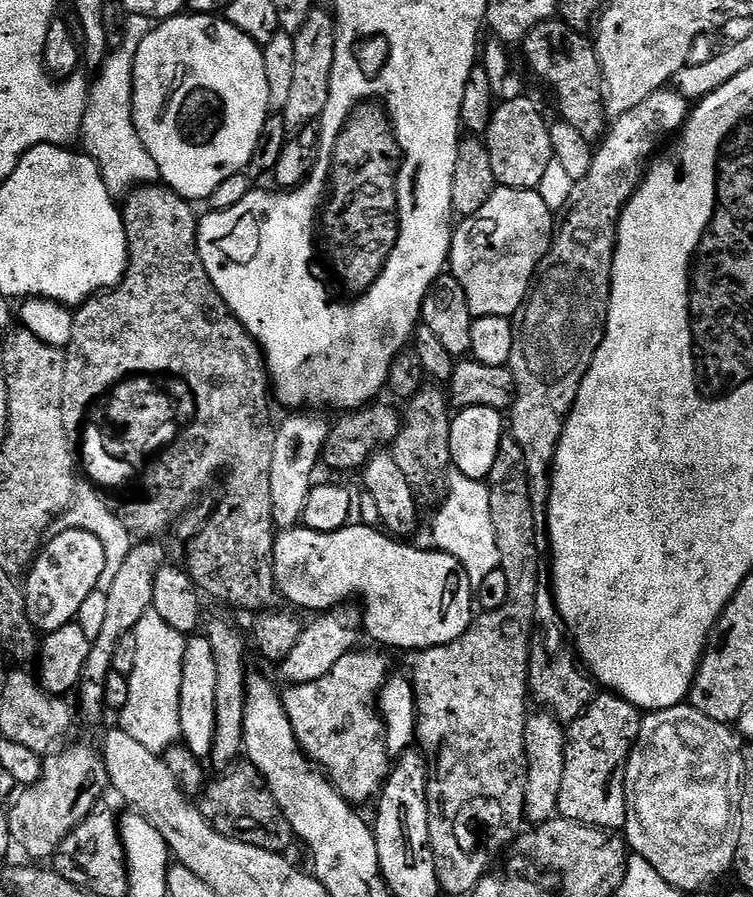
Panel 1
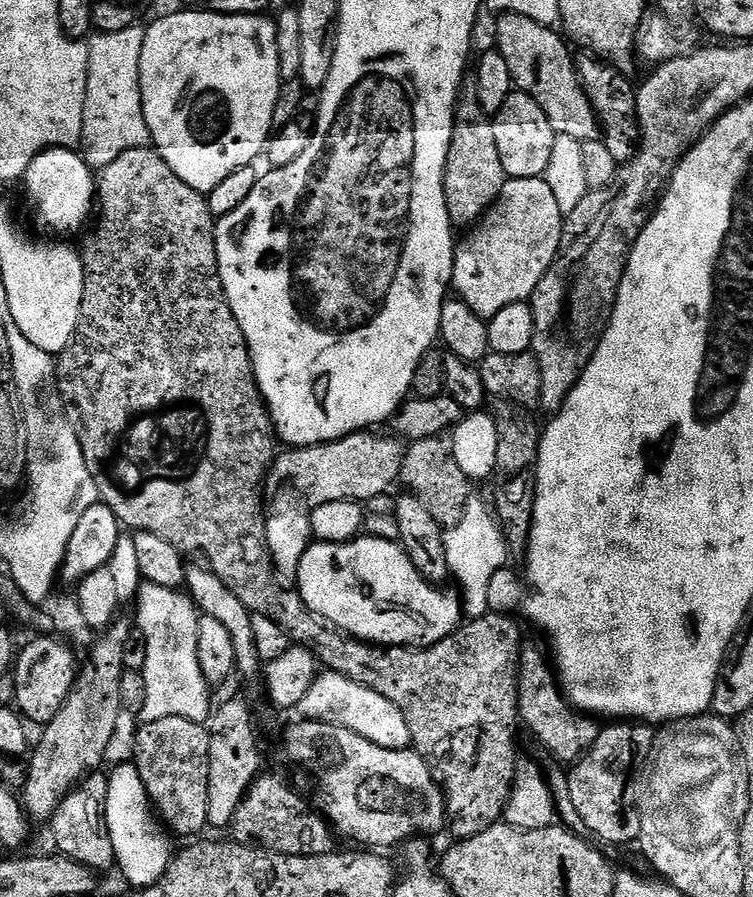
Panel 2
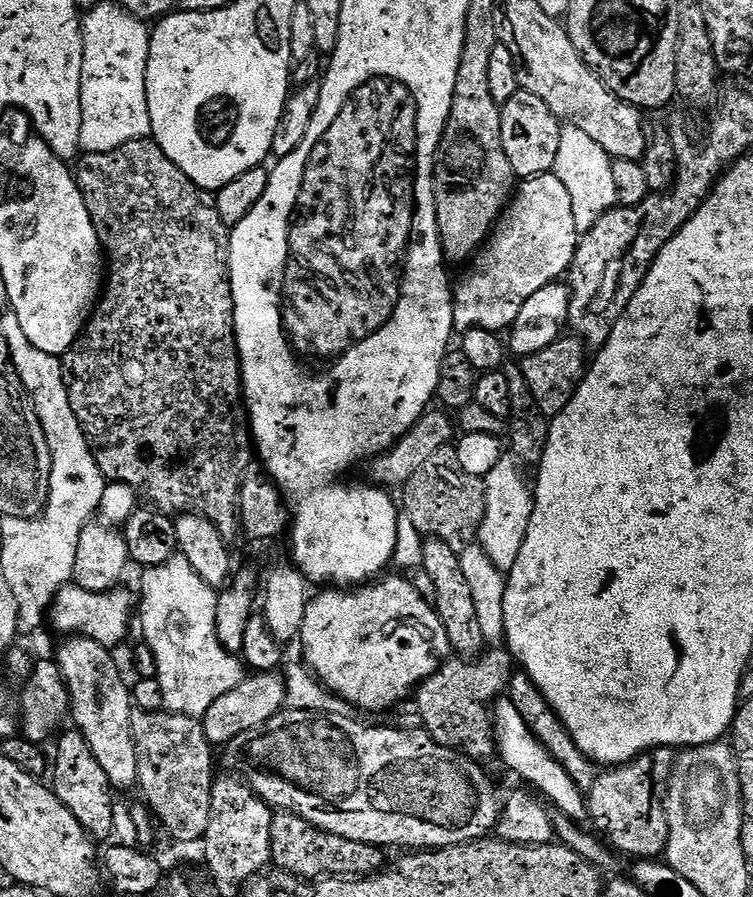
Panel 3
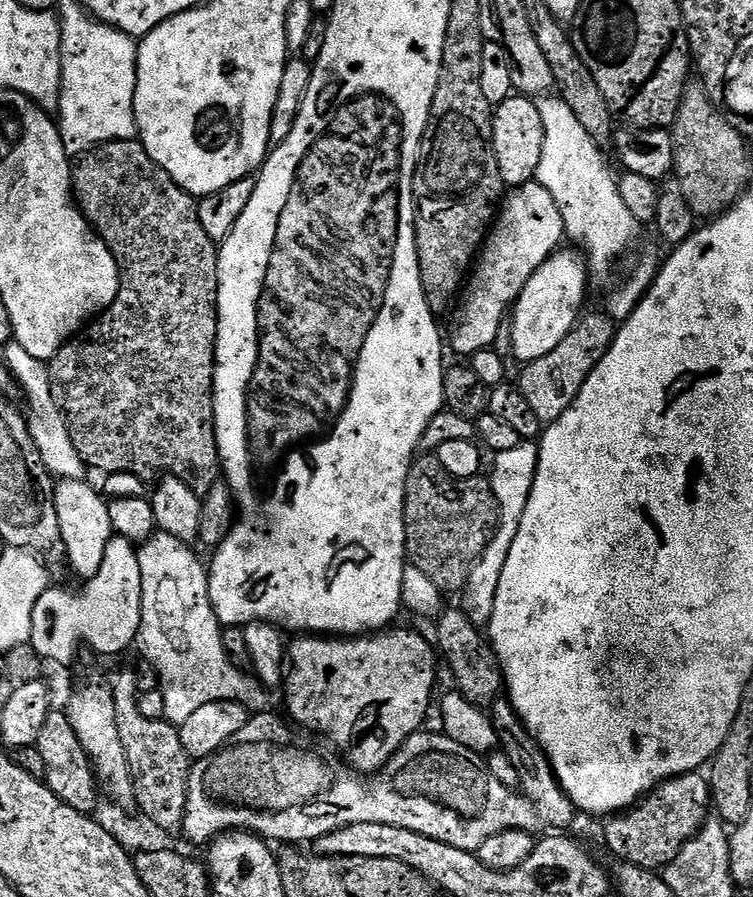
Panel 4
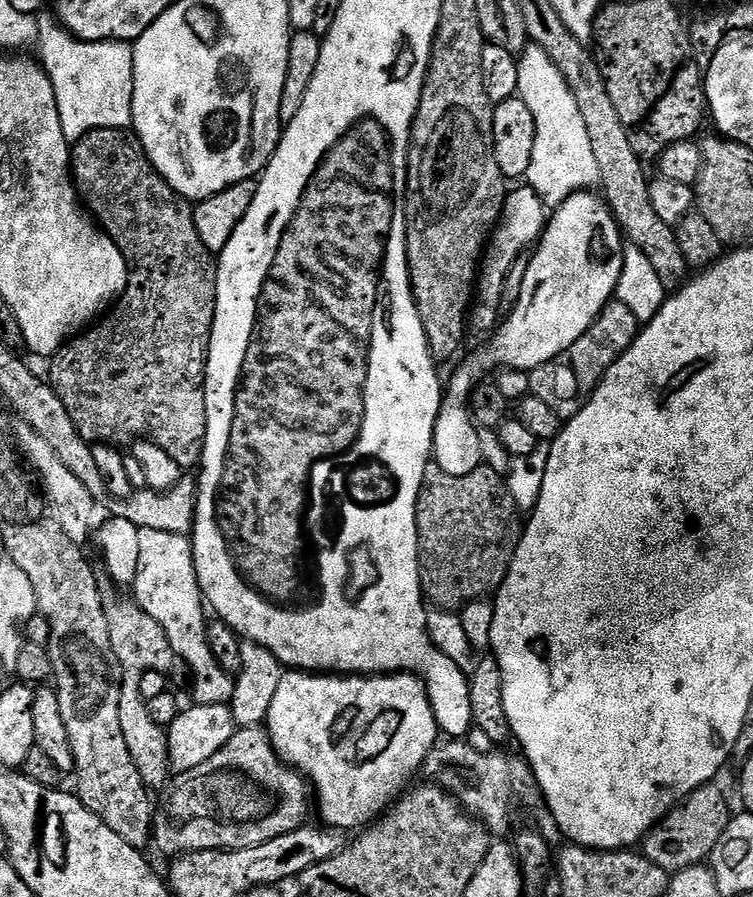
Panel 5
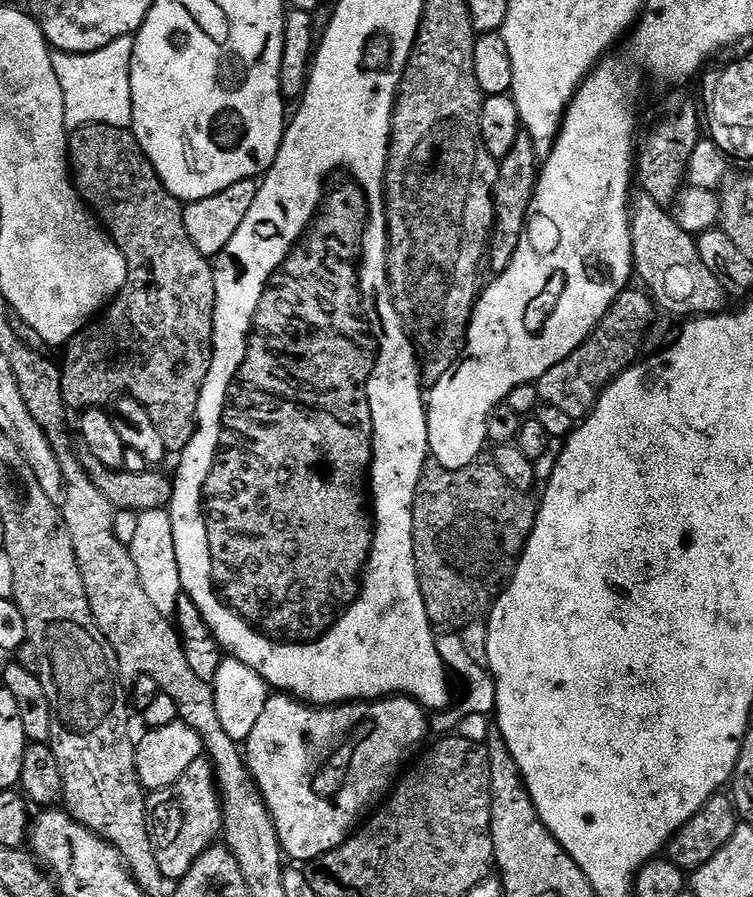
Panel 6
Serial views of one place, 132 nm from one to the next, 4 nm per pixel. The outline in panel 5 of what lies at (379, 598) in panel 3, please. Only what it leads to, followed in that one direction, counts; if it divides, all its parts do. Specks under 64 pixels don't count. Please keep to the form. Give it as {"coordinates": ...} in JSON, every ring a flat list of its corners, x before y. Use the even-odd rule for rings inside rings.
{"coordinates":[[285,671,270,702,266,721,268,740,277,757,297,771,320,799,320,816,330,828,363,829,371,825,409,787,408,779,424,767,424,759,437,747,436,715,420,677,411,672,378,676,313,674]]}

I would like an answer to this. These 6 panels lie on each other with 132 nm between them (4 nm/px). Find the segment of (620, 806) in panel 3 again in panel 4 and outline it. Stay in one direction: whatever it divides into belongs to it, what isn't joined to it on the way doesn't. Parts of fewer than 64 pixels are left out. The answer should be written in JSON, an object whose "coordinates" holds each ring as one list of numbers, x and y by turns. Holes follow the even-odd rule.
{"coordinates":[[700,770,687,772,663,780,623,814,611,817,605,823,608,825,604,828,604,840,609,850,617,856,617,861,663,870,679,854,682,846,696,837,700,827,710,819,712,811,712,785,709,777]]}

